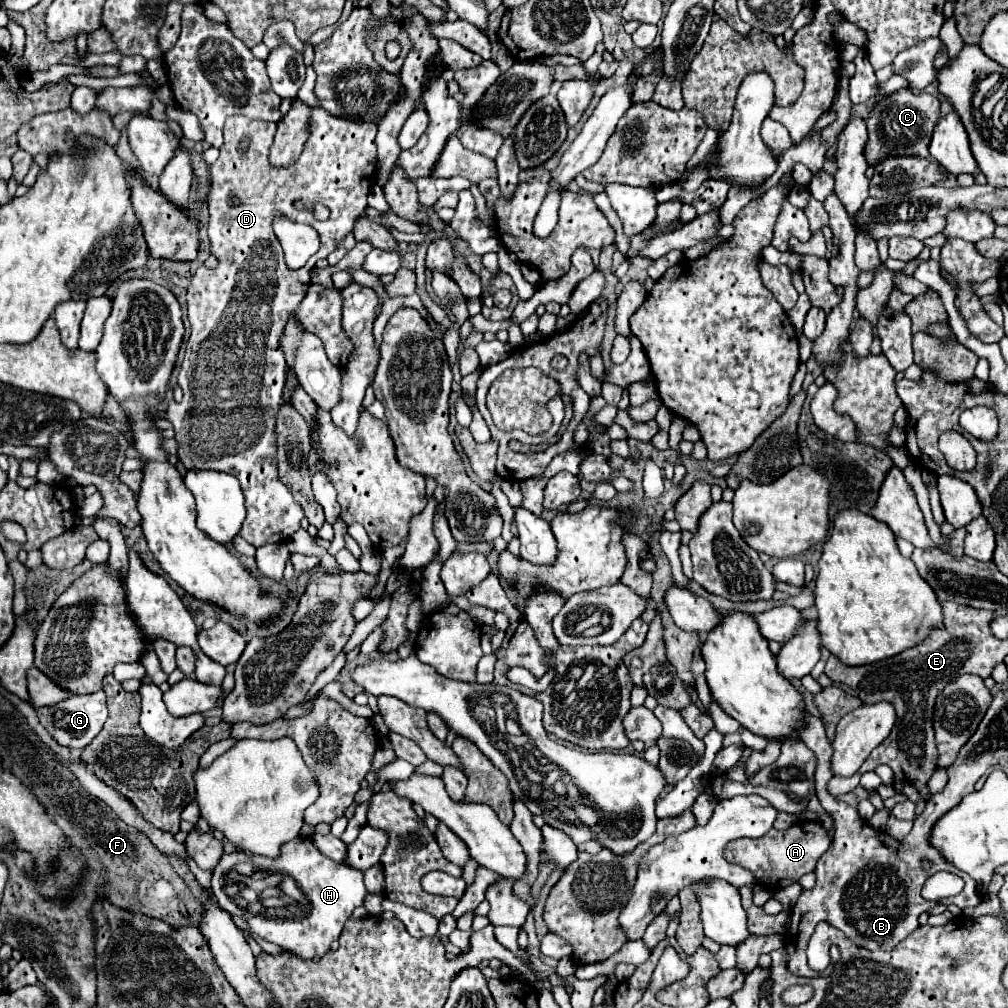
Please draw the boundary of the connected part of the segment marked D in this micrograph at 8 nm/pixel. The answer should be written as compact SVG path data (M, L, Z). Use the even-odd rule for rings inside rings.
M312 107L310 113L310 117L324 117L324 131L312 129L310 167L294 167L294 171L268 167L268 149L272 145L276 123L254 121L240 115L226 121L220 157L214 165L208 167L208 237L212 243L210 251L220 259L220 265L216 269L198 269L188 287L186 301L192 331L178 375L178 385L184 391L184 399L182 403L170 403L170 407L166 409L166 417L172 421L176 431L178 457L186 469L224 471L240 481L247 509L240 535L254 547L284 543L296 529L300 529L300 521L304 517L304 509L294 501L288 487L278 479L276 467L274 419L286 385L286 361L282 357L278 341L286 325L286 317L296 311L310 285L310 271L314 269L316 261L328 257L352 231L356 217L364 213L366 195L370 193L376 173L376 125L346 121L342 117L328 115L318 107ZM244 137L250 139L246 151L240 149ZM316 203L322 203L332 211L328 221L320 223L314 219L312 207ZM274 217L286 217L290 221L306 223L320 233L320 249L308 259L302 269L294 271L286 267L282 247L272 229Z

